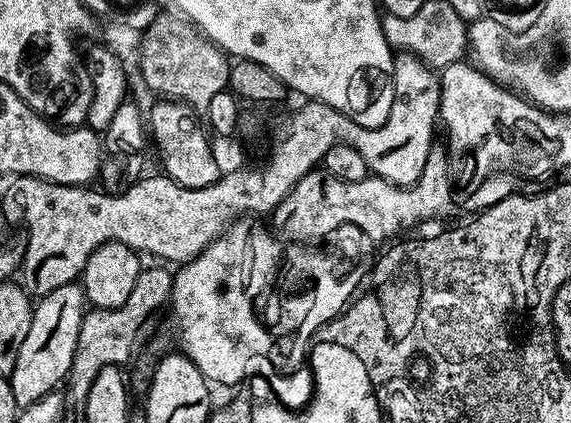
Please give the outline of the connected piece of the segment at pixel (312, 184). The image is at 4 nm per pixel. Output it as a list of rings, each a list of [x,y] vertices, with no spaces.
[[[435,145],[430,148],[424,170],[411,187],[397,187],[379,175],[350,181],[342,180],[325,169],[309,171],[300,177],[300,181],[296,181],[292,193],[288,193],[288,197],[284,197],[284,201],[280,201],[280,205],[272,212],[273,234],[291,243],[310,245],[313,244],[313,239],[322,239],[347,223],[350,227],[359,227],[367,235],[362,234],[367,240],[393,240],[406,233],[401,231],[422,221],[444,216],[450,209],[444,197],[448,159],[445,148],[440,147]]]

